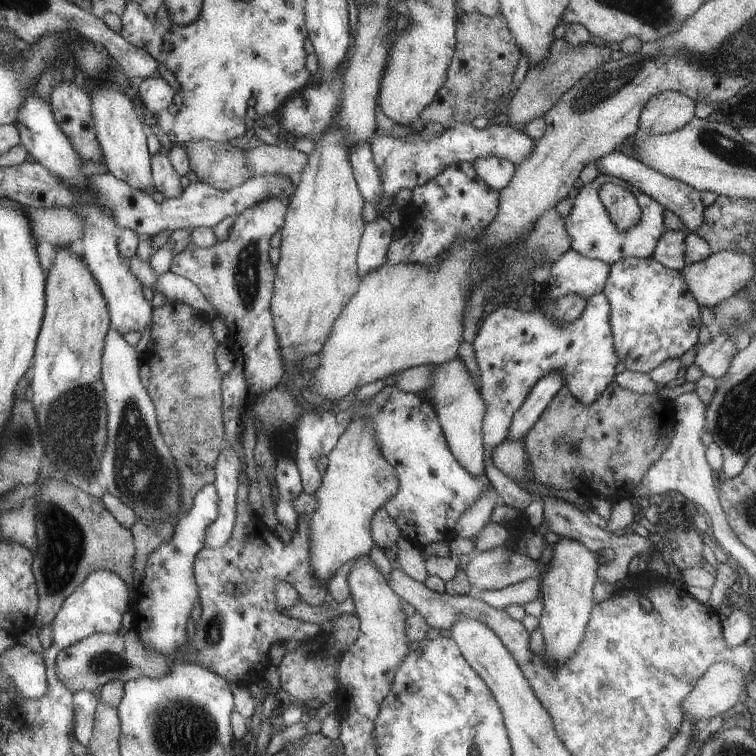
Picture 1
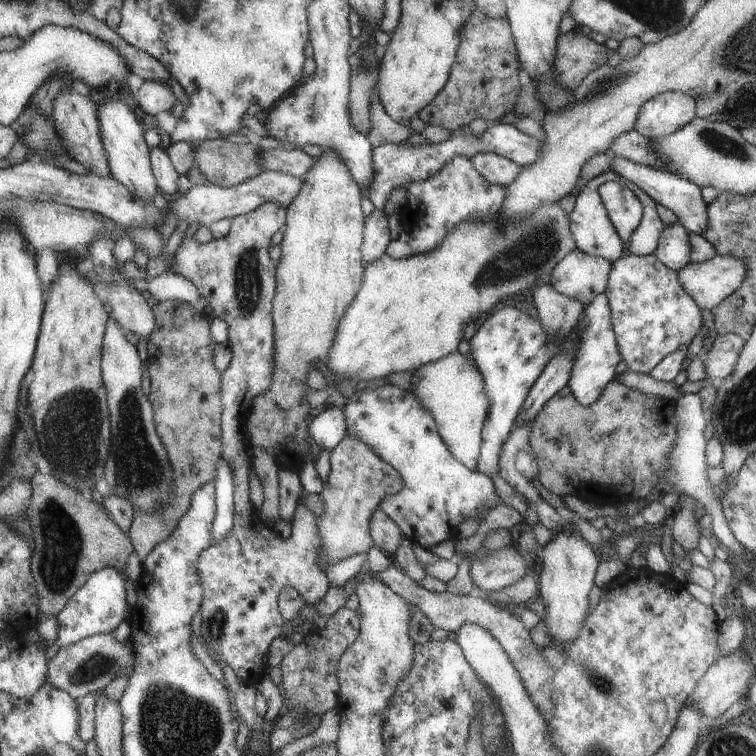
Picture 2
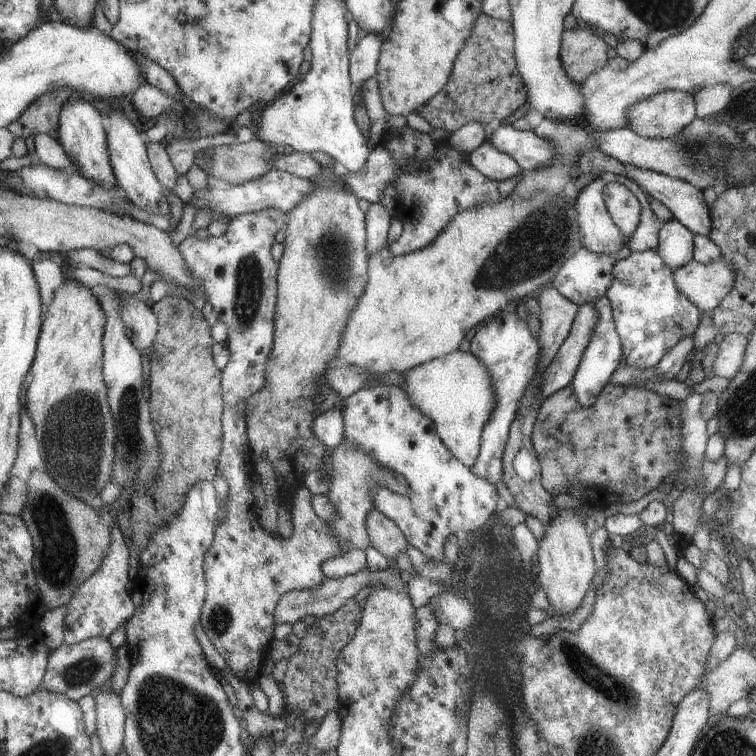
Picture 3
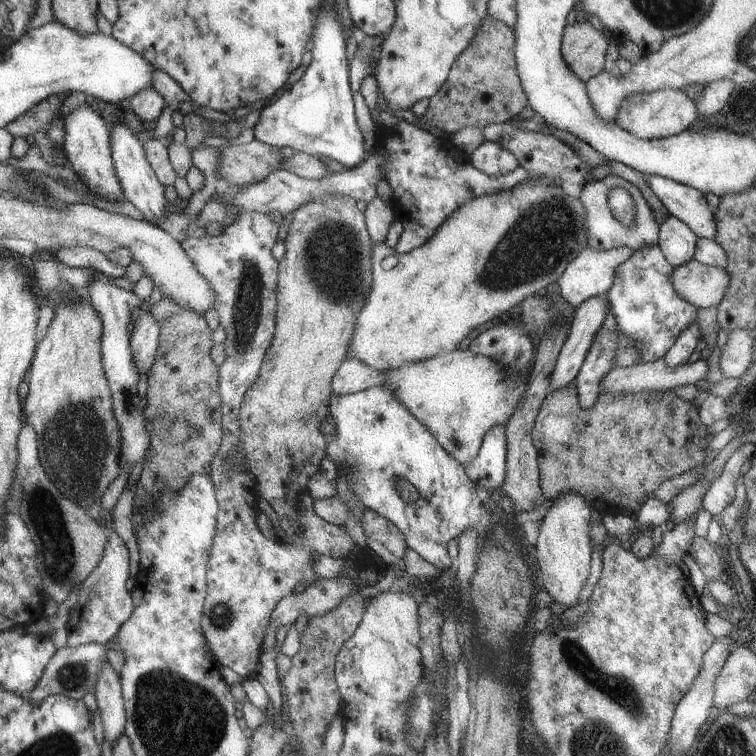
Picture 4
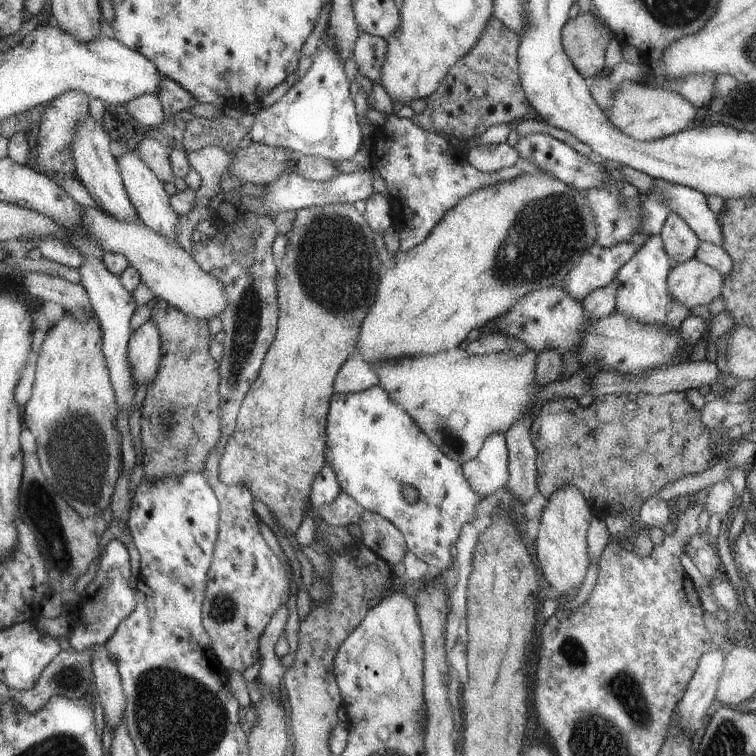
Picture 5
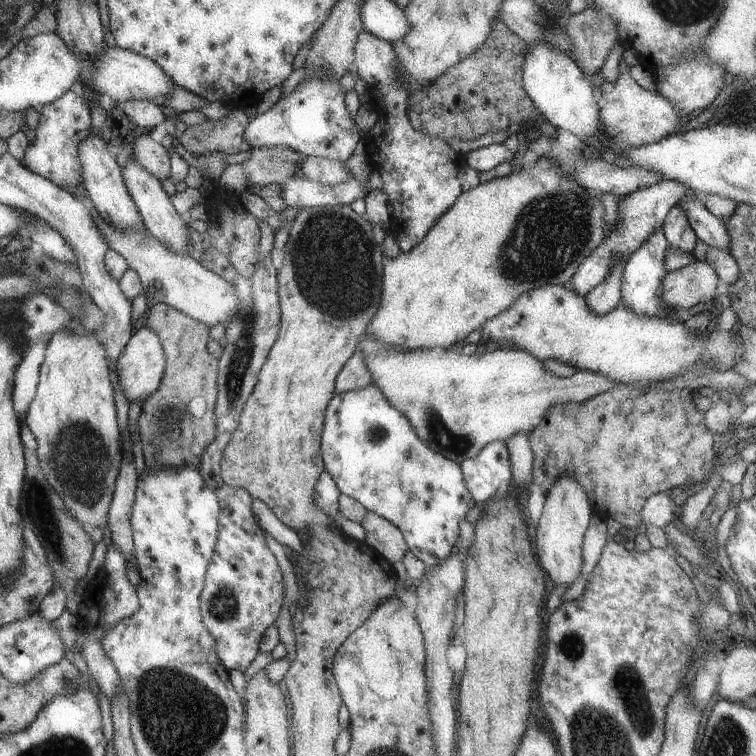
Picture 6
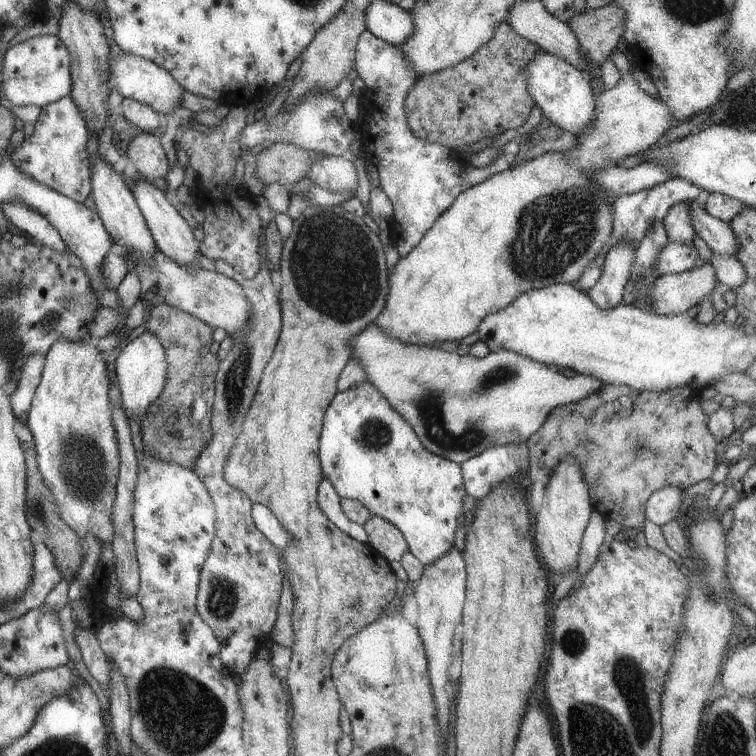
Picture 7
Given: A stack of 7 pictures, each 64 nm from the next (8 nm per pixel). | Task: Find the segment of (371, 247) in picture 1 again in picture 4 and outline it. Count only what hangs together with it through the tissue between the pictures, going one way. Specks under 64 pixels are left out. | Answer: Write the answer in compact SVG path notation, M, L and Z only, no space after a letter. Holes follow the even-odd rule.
M376 195L366 203L363 216L365 217L367 232L370 234L371 244L384 242L389 225L394 221L395 209Z

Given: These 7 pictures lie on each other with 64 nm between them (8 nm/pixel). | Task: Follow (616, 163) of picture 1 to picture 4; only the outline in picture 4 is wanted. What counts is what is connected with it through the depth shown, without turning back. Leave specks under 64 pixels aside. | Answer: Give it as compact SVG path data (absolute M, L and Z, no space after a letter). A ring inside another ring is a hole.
M643 174L643 180L669 215L681 220L697 237L714 240L713 211L700 190L657 175Z

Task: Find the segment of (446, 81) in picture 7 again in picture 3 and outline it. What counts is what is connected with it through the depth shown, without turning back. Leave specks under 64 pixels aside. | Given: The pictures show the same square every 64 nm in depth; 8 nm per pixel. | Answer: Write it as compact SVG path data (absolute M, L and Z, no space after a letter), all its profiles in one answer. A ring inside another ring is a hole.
M482 12L475 20L466 43L463 44L463 48L459 50L457 58L454 59L446 86L421 107L418 115L435 129L442 128L451 133L468 122L477 122L479 125L485 126L491 120L503 120L525 102L526 87L522 83L522 77L519 76L518 65L515 60L512 24L487 16Z

